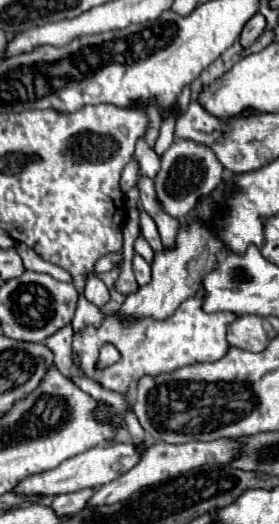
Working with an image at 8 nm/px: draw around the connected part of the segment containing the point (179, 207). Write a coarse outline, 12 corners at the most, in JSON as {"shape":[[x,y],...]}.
{"shape":[[175,141],[161,155],[155,197],[175,219],[223,183],[203,143]]}

